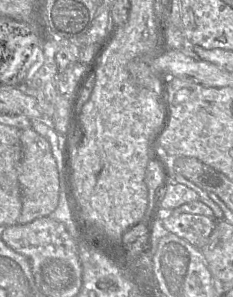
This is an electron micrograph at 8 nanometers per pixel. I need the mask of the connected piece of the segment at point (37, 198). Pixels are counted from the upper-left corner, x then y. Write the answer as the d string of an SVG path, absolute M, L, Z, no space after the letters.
M34 129L21 130L22 162L18 181L21 191L22 210L18 224L28 224L37 218L49 216L58 206L59 173L50 143Z

